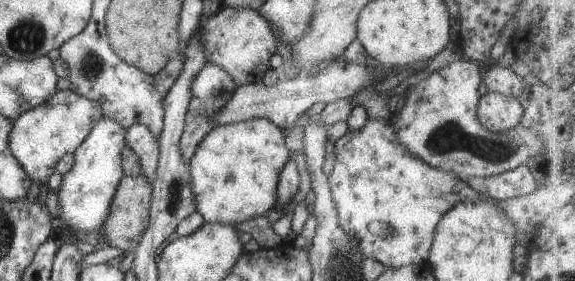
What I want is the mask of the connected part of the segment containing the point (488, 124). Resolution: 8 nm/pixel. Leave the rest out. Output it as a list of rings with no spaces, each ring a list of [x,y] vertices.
[[[490,92],[481,96],[477,110],[482,126],[494,132],[507,131],[517,126],[523,115],[519,99]]]

